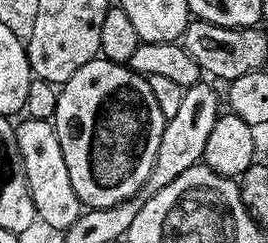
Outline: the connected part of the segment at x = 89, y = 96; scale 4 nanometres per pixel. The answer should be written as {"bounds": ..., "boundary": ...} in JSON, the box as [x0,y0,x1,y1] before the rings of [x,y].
{"bounds":[51,55,167,209],"boundary":[[[98,55],[92,61],[83,63],[83,67],[79,67],[79,71],[75,71],[75,75],[71,75],[71,79],[67,79],[65,84],[60,86],[57,94],[57,106],[51,120],[53,130],[57,132],[59,147],[63,151],[63,163],[67,163],[67,175],[71,175],[71,187],[75,187],[75,195],[81,201],[82,206],[89,209],[106,209],[112,205],[121,205],[129,198],[140,194],[141,188],[145,185],[145,180],[148,179],[153,170],[155,155],[159,151],[159,139],[163,139],[163,127],[167,118],[163,115],[163,111],[159,111],[159,102],[155,100],[155,95],[151,92],[147,77],[143,77],[134,69],[129,68],[128,64],[108,61],[107,58]]]}

